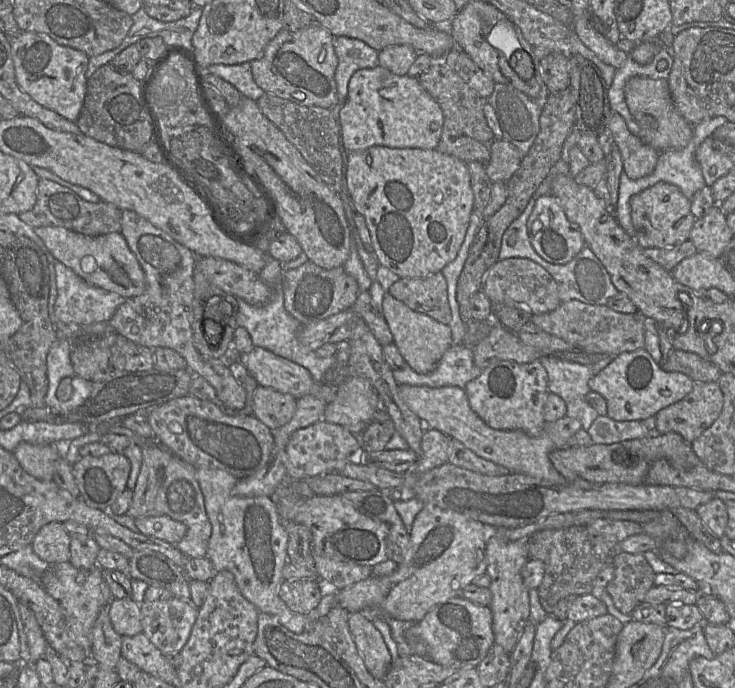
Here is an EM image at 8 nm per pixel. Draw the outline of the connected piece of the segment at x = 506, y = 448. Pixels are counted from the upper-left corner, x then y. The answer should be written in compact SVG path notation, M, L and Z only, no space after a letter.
M408 384L399 385L400 395L406 402L408 407L426 423L427 427L438 430L452 439L461 442L466 448L473 451L476 455L486 460L489 460L497 465L506 468L510 473L526 474L549 483L549 487L573 486L584 490L594 488L599 484L592 484L584 479L576 478L569 482L561 475L553 466L550 460L550 454L557 449L568 447L569 440L581 428L581 423L574 418L565 416L555 422L545 424L543 433L537 437L531 437L521 430L497 430L489 427L470 407L469 401L464 389L455 386L443 386L439 388L431 388L427 386L412 386Z

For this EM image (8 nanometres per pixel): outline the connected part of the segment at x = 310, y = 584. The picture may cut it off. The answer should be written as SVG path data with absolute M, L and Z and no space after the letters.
M284 580L278 595L291 611L302 615L311 614L322 598L319 583L315 580Z

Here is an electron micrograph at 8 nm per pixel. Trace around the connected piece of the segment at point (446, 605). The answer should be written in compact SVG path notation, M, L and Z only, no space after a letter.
M462 596L454 597L435 605L421 621L412 624L409 628L409 638L419 641L424 647L425 656L441 666L455 669L476 667L495 643L492 611L490 606L475 604Z

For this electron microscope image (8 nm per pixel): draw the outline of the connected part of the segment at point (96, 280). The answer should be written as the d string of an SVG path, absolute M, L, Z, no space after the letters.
M58 226L33 229L44 241L51 254L88 284L125 298L135 297L144 292L146 287L144 271L121 232L86 236Z

